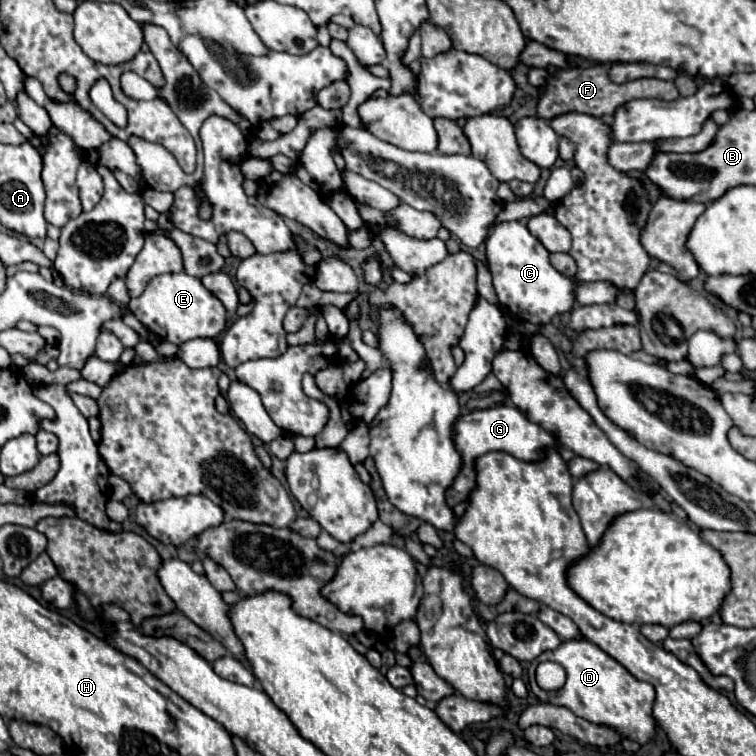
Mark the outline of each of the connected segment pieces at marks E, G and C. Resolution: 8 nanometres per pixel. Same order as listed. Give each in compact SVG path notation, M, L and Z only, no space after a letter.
M165 273L157 275L149 281L143 295L129 301L129 311L159 339L181 345L189 339L197 337L217 337L227 325L227 311L223 303L205 289L205 285L191 275L181 273Z
M499 405L499 407L491 407L491 409L483 409L483 411L471 411L471 413L461 415L461 419L457 419L457 423L455 423L455 445L463 455L463 469L457 475L455 483L447 489L447 495L445 495L447 503L451 507L459 505L461 501L467 501L473 487L477 487L475 461L481 455L485 455L489 451L503 451L521 461L541 461L545 457L547 449L561 447L555 433L529 421L527 415L521 413L517 407L507 407L507 405Z
M497 223L489 233L485 249L497 297L515 319L531 323L549 323L551 317L569 313L575 307L575 279L561 275L549 263L549 251L537 237L529 233L523 223Z

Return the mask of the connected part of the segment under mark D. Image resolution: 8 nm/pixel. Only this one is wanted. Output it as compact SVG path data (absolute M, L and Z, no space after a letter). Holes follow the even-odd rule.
M587 639L563 641L557 649L545 651L535 661L531 661L531 667L527 669L527 673L529 673L531 691L539 697L539 701L563 705L571 709L577 717L619 729L623 737L633 739L641 745L653 739L655 721L651 717L651 707L655 701L655 689L649 683L635 679L623 665L619 665L613 657L609 657L605 651L601 651L591 641ZM541 661L557 661L559 665L565 667L567 683L563 689L553 693L553 691L543 691L541 687L537 687L533 665L539 665Z

